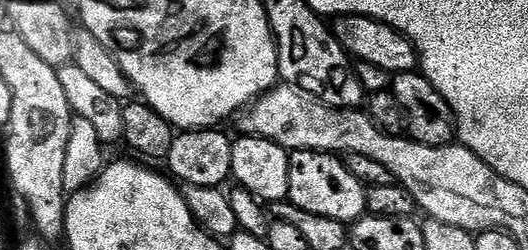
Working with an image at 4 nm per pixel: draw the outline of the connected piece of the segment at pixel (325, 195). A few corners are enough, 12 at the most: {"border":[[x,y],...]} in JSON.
{"border":[[292,151],[287,199],[348,225],[367,188],[342,158]]}

